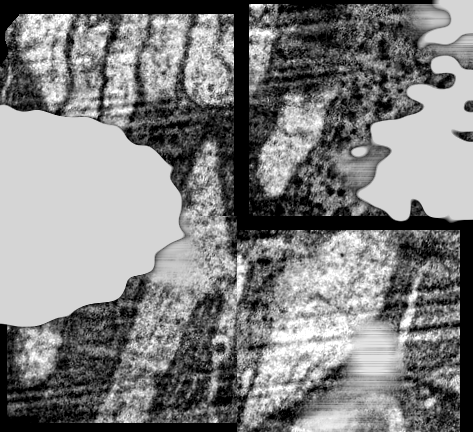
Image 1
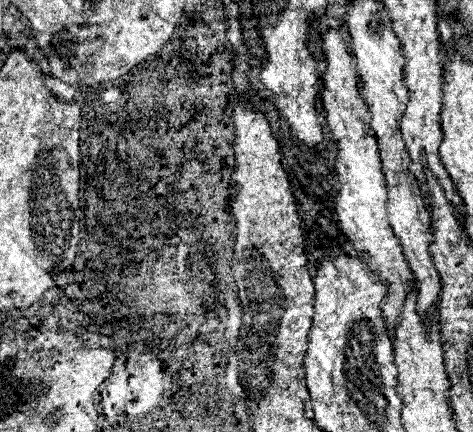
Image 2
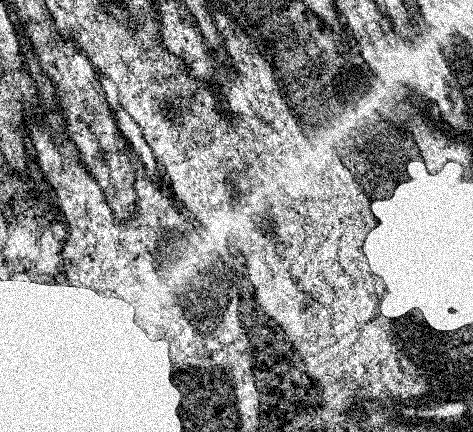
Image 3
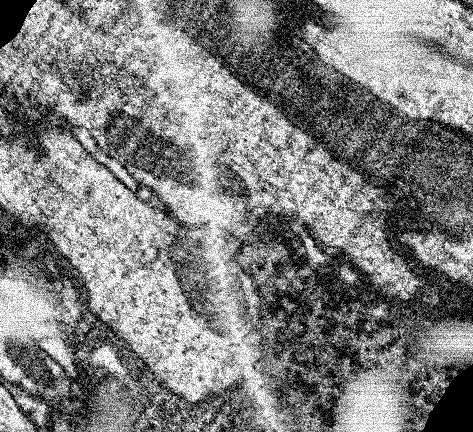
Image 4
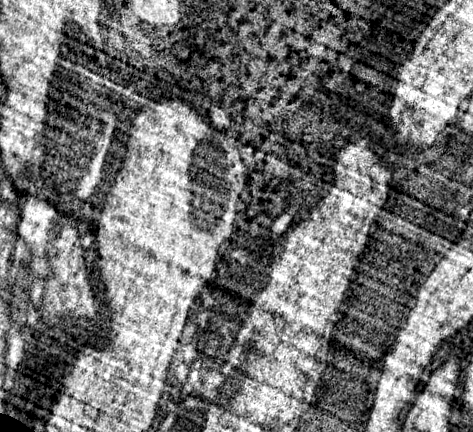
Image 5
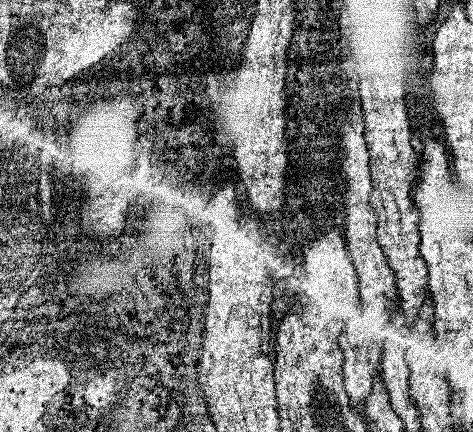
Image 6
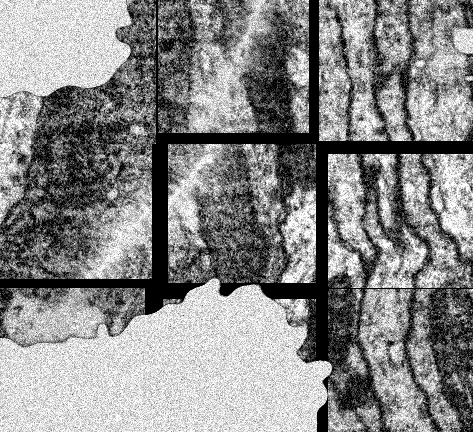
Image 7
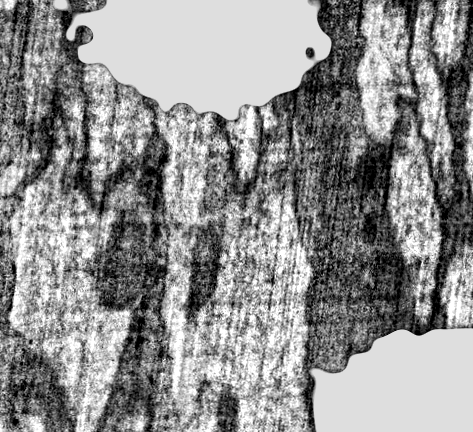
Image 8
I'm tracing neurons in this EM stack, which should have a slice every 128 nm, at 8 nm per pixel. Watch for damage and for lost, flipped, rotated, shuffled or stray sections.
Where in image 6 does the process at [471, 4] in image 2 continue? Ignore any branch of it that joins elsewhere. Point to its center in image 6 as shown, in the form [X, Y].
[456, 50]

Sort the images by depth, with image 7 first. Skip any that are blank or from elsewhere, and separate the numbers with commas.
7, 2, 6, 1, 5, 4, 3, 8

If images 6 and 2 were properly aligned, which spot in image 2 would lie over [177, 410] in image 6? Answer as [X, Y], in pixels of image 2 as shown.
[219, 397]

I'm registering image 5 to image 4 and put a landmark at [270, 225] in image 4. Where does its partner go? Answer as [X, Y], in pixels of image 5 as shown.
[293, 182]

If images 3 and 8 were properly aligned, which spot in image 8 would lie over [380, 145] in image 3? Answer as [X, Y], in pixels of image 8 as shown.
[343, 225]

